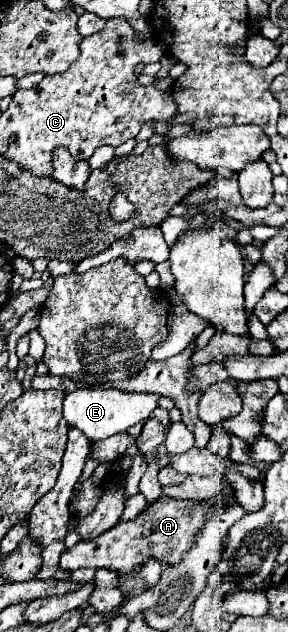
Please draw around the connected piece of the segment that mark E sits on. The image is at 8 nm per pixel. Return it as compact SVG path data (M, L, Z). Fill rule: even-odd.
M76 389L64 397L64 419L70 427L82 431L92 443L106 439L116 433L124 433L128 427L146 421L148 415L158 407L162 395L154 393L124 393L118 389Z

